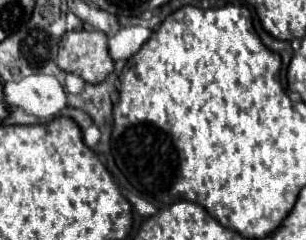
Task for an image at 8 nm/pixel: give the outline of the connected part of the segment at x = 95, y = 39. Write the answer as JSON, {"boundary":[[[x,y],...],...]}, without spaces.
{"boundary":[[[98,30],[66,32],[60,40],[56,62],[64,72],[78,74],[90,84],[98,84],[114,72],[114,60],[108,54],[108,36]]]}

